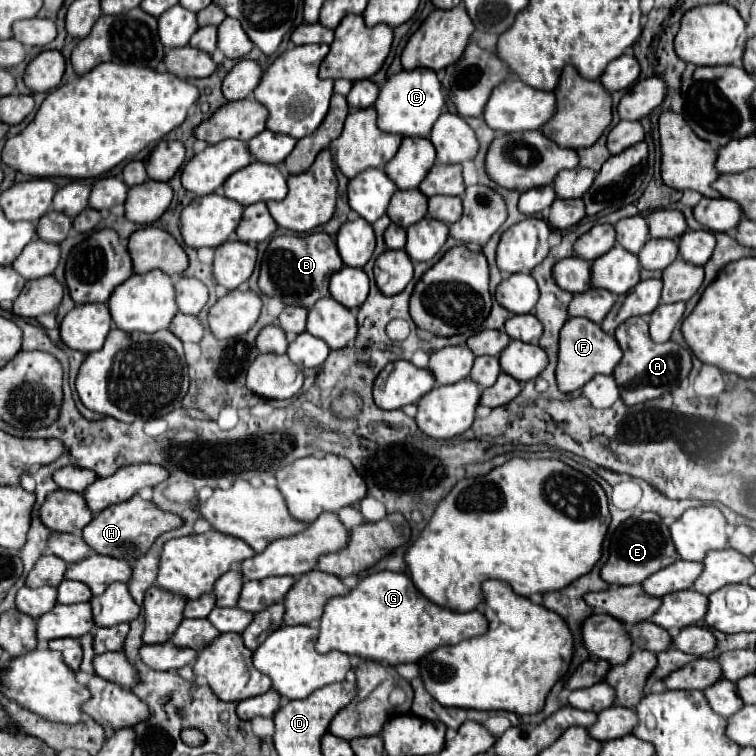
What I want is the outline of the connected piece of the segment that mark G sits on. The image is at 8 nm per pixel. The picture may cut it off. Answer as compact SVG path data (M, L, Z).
M386 570L368 574L346 596L334 596L324 604L316 650L320 654L338 650L360 656L364 660L396 666L402 662L416 662L436 646L478 636L486 628L488 622L480 610L454 612L436 606L414 588L406 574Z

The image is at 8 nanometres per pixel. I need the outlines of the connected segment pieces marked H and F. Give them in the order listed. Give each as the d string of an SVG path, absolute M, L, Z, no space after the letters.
M132 496L130 500L108 506L100 514L96 514L92 518L92 522L84 528L84 540L98 554L106 554L106 556L114 556L114 558L124 556L126 560L132 560L132 558L138 558L140 554L148 552L148 548L154 544L154 540L160 534L174 530L178 526L182 526L182 520L176 514L162 512L152 502L142 500L140 496Z
M568 318L568 322L560 330L560 354L556 368L558 388L562 392L574 392L598 374L612 374L620 360L622 360L622 350L616 338L606 334L600 328L600 324L588 318Z

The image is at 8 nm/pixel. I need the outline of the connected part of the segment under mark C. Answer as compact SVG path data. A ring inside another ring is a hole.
M402 70L386 80L374 108L378 110L378 126L382 132L400 134L404 138L428 138L434 122L442 114L444 90L432 70Z

